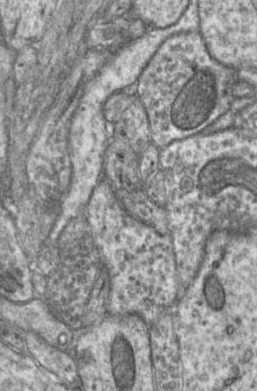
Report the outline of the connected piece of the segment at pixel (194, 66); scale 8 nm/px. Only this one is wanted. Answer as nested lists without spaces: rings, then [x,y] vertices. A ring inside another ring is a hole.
[[[199,31],[178,33],[166,39],[135,83],[135,94],[148,116],[151,143],[162,149],[174,141],[186,139],[204,130],[229,110],[234,100],[232,86],[238,81],[236,69],[211,57]]]

